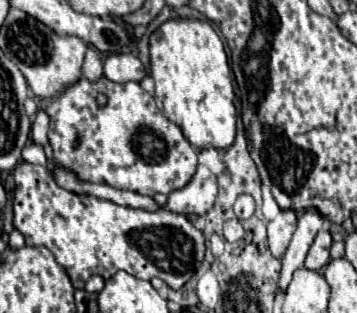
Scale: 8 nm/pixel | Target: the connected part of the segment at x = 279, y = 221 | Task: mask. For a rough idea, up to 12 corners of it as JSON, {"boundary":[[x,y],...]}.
{"boundary":[[283,209],[269,225],[269,247],[275,257],[283,257],[297,215]]}

